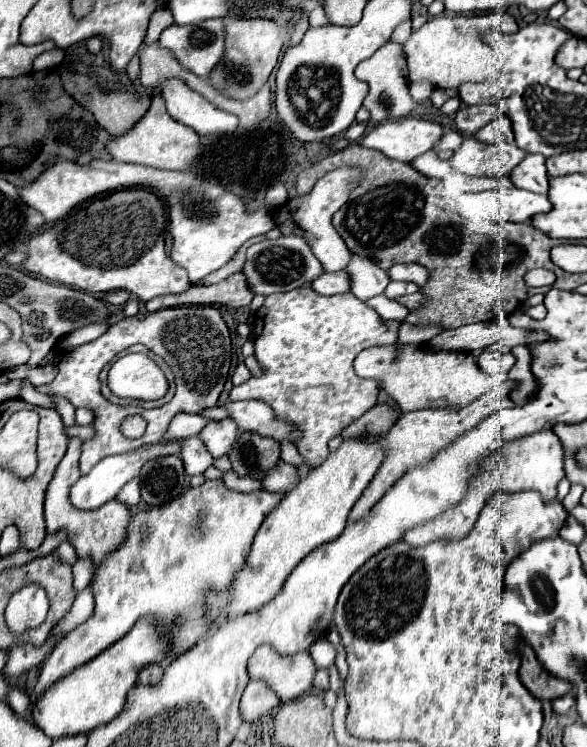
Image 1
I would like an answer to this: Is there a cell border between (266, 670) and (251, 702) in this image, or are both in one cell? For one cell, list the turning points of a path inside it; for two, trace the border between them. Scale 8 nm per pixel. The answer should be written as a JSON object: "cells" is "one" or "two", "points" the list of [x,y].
{"cells":"two","points":[[249,680],[265,681],[267,684],[269,684],[270,689],[273,689],[273,692],[277,694],[278,699],[280,699],[280,701]]}

